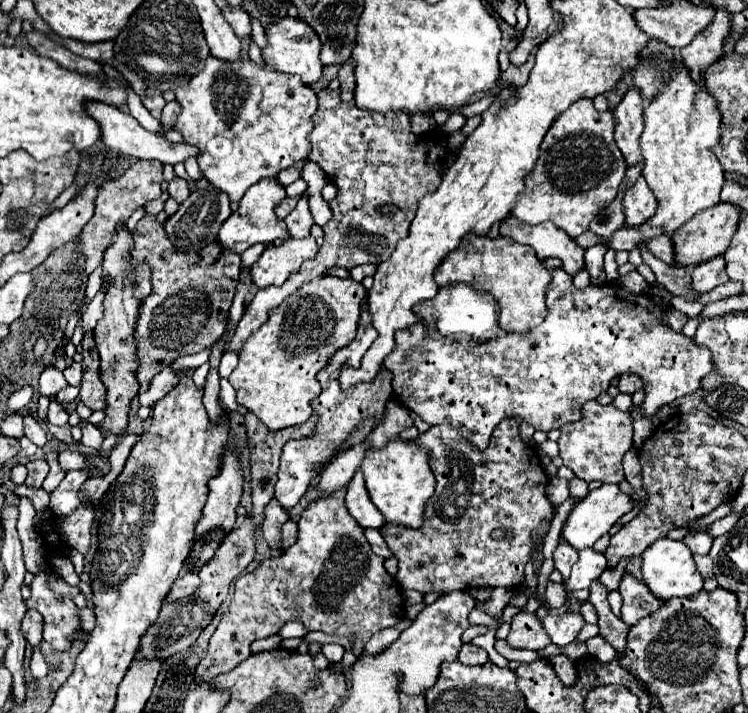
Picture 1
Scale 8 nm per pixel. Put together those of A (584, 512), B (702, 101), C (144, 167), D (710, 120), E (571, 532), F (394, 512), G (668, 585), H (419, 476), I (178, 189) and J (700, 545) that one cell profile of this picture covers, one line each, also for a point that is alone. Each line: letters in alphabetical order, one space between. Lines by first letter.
A E
B D
C
F H
G
I
J

